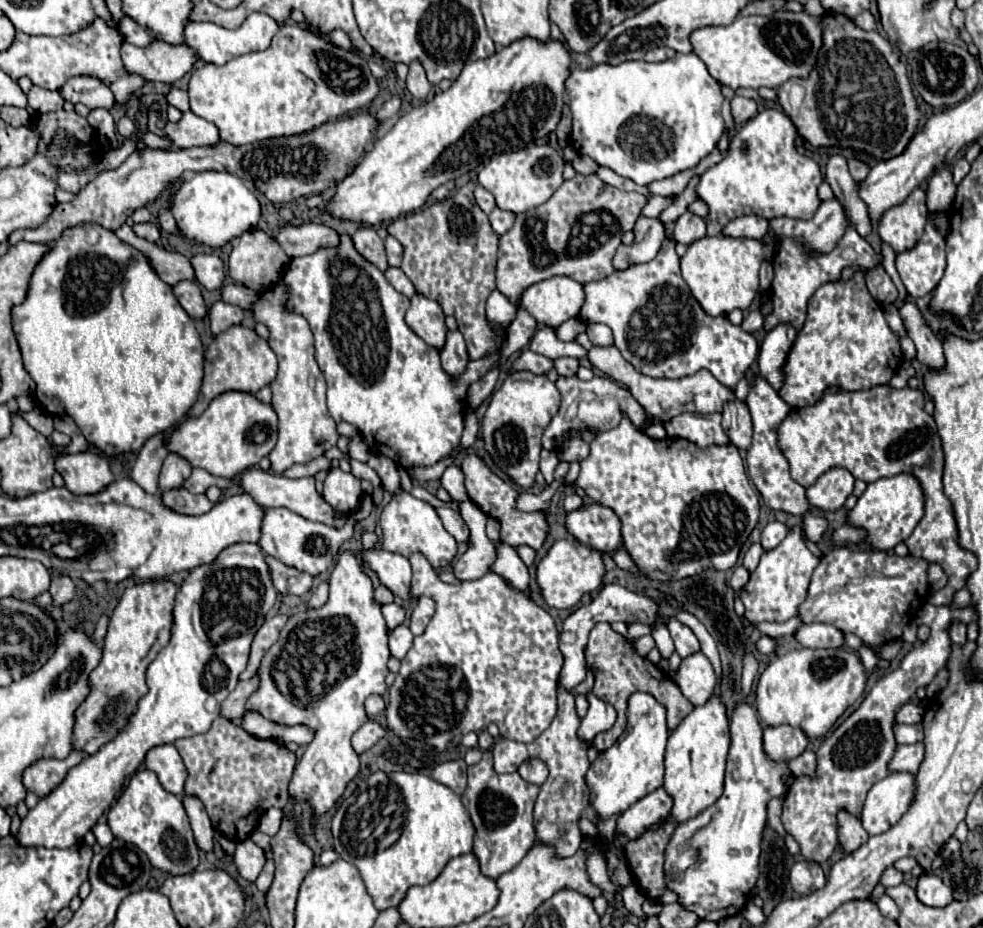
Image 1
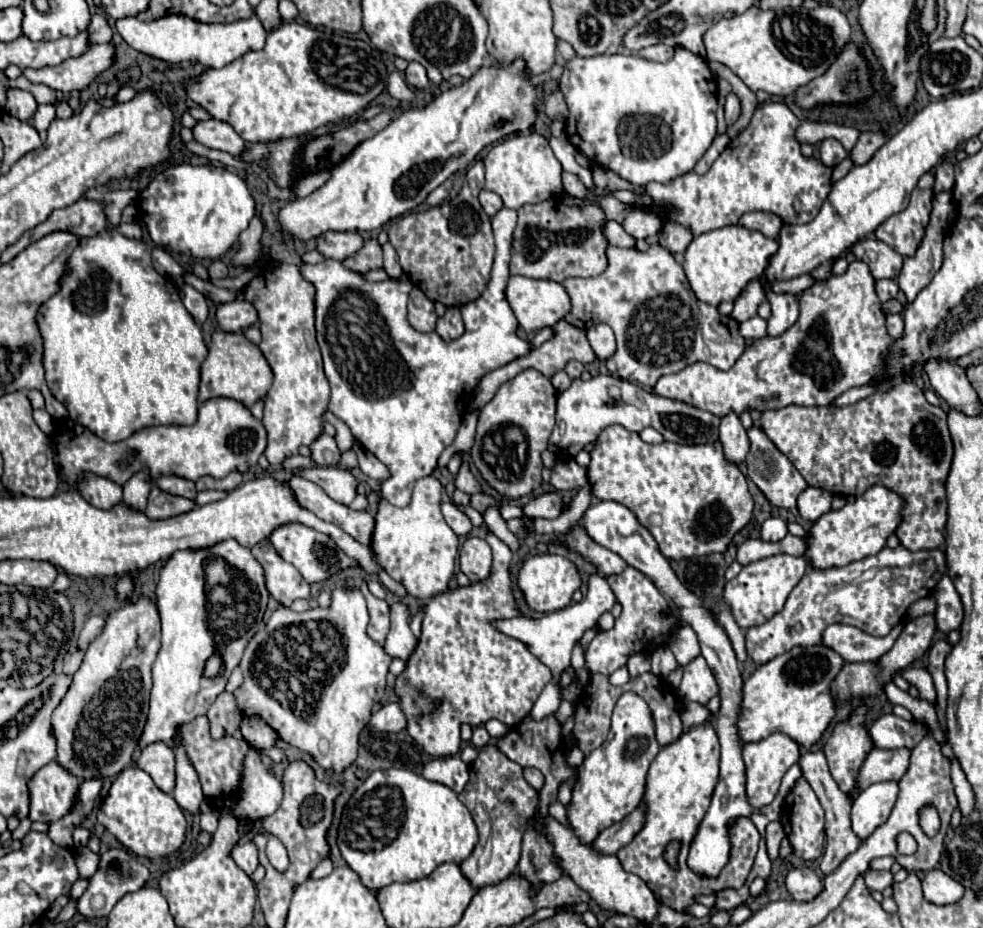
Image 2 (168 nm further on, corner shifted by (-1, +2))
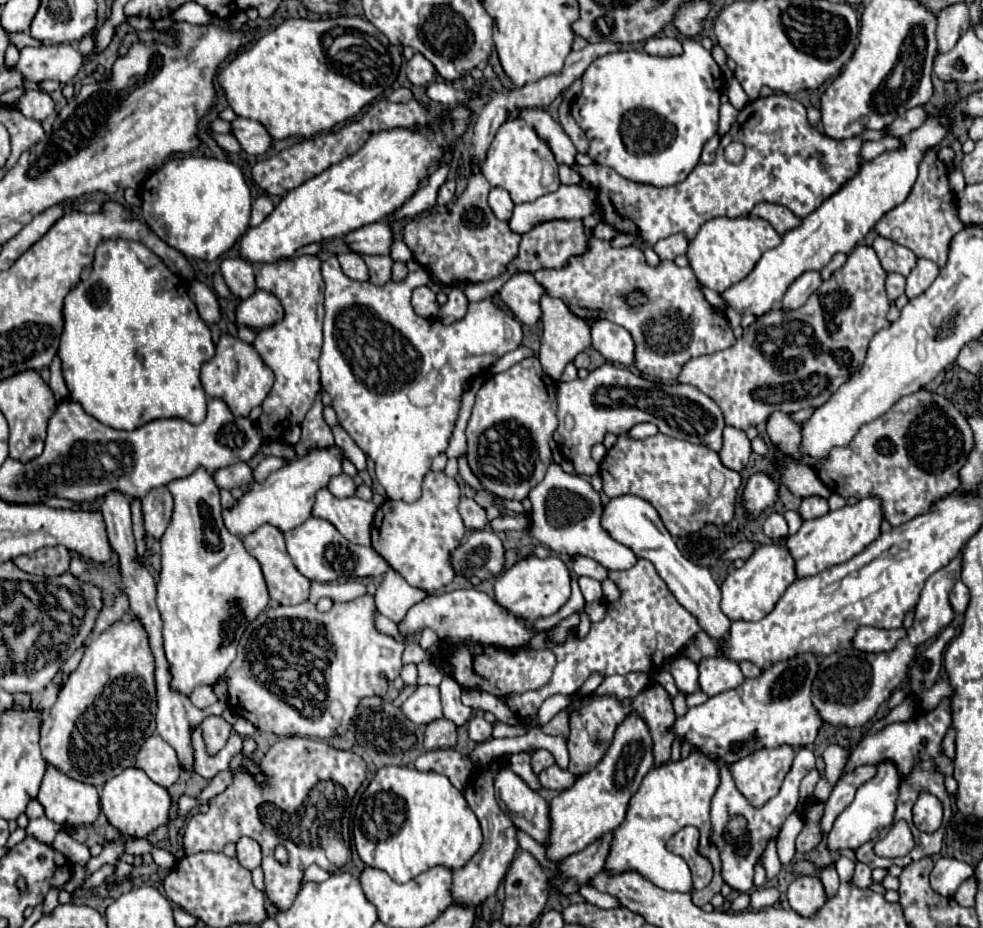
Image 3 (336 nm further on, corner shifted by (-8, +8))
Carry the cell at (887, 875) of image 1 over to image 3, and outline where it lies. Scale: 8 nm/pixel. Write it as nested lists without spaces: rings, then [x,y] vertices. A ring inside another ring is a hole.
[[[857,862],[855,866],[855,876],[853,876],[853,882],[859,886],[859,888],[869,888],[873,884],[873,876],[871,876],[871,868],[863,862]]]

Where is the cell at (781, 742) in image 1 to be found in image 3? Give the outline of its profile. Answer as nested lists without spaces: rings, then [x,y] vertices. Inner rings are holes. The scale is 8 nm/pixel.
[[[787,744],[777,748],[761,748],[731,766],[733,780],[739,792],[753,804],[763,806],[771,800],[789,772],[795,758],[795,750]]]

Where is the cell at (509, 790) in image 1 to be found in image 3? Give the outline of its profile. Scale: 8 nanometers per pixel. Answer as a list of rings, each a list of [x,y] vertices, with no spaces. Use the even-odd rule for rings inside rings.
[[[495,758],[491,760],[487,766],[479,768],[477,774],[473,776],[473,780],[469,782],[469,786],[465,788],[465,800],[471,806],[471,810],[475,812],[475,816],[481,822],[483,834],[485,834],[485,844],[481,846],[481,850],[471,858],[471,862],[467,862],[465,866],[461,866],[459,870],[453,870],[453,898],[455,902],[467,904],[467,906],[477,906],[481,904],[485,898],[493,896],[499,888],[499,884],[503,882],[515,852],[519,848],[519,840],[517,840],[517,826],[513,824],[513,820],[499,808],[497,798],[495,798],[495,778],[499,774],[499,770],[503,768],[503,760]]]

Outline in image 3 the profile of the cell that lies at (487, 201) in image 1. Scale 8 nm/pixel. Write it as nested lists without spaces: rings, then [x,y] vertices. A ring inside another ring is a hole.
[[[491,188],[491,192],[489,192],[489,206],[491,206],[491,210],[495,212],[495,216],[499,220],[509,220],[515,204],[513,204],[513,200],[511,200],[507,190]]]

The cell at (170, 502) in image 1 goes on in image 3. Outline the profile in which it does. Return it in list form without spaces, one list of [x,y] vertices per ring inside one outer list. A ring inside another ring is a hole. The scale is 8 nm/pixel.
[[[159,486],[159,488],[149,490],[141,502],[143,502],[147,534],[159,540],[163,532],[167,530],[173,516],[173,496],[169,494],[167,486]]]

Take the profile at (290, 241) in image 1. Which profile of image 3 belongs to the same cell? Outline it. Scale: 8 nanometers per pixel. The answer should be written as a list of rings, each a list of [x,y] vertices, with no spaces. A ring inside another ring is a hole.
[[[385,222],[367,224],[363,228],[349,232],[343,238],[347,248],[361,254],[361,256],[363,254],[389,254],[391,240],[393,240],[391,228]]]

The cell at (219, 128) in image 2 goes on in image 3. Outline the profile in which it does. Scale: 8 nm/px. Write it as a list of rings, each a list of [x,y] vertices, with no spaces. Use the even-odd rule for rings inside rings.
[[[235,118],[231,122],[231,132],[233,136],[239,140],[241,148],[247,154],[265,154],[271,148],[271,136],[265,132],[265,128],[255,122],[255,120],[247,120],[247,118]]]

